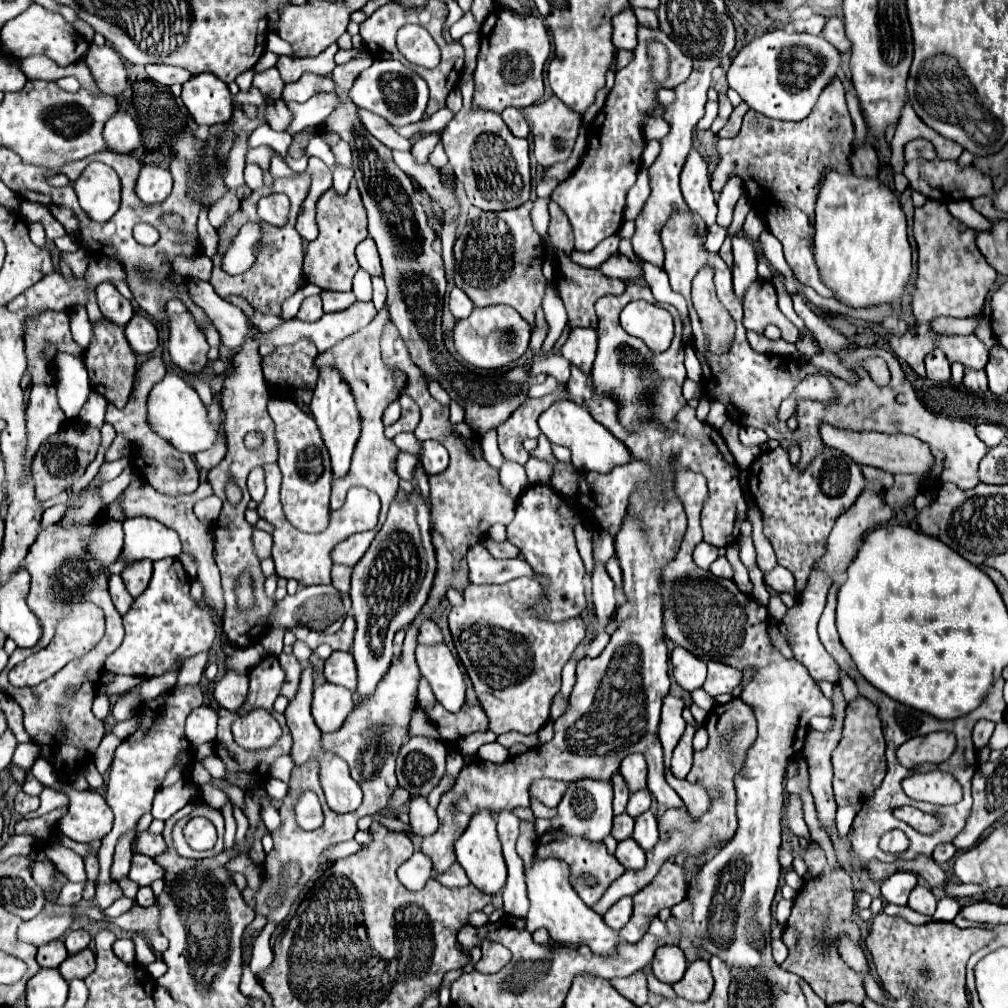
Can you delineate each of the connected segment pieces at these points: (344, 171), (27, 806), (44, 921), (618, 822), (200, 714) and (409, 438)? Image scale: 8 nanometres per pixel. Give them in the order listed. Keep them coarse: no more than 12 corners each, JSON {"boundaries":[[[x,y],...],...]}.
{"boundaries":[[[333,168],[333,190],[343,196],[353,180],[353,170]],[[25,792],[15,796],[15,810],[27,814],[39,808],[39,798]],[[39,914],[19,926],[21,942],[39,946],[64,935],[71,915]],[[629,814],[613,818],[613,838],[617,842],[631,838],[633,820]],[[199,706],[187,716],[185,736],[193,746],[213,742],[217,714]],[[403,432],[393,442],[399,450],[417,454],[421,442],[413,434]]]}

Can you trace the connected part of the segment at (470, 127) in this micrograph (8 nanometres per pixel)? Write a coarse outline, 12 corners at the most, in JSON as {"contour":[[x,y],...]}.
{"contour":[[463,110],[441,132],[449,166],[483,210],[529,200],[529,142],[495,112]]}

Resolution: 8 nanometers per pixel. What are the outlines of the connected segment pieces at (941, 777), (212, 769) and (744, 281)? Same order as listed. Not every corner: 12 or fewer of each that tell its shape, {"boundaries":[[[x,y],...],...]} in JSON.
{"boundaries":[[[945,772],[911,774],[903,790],[913,800],[955,804],[959,782]],[[215,754],[201,764],[213,778],[225,776],[225,764]],[[733,240],[733,290],[743,300],[757,280],[751,240]]]}

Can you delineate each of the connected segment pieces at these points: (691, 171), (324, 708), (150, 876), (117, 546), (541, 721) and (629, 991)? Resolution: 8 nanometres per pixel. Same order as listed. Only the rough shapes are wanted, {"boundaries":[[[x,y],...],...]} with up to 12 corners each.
{"boundaries":[[[691,150],[681,192],[707,226],[717,204],[705,160]],[[327,682],[313,690],[313,718],[321,732],[339,730],[353,692]],[[135,854],[129,878],[139,886],[165,876],[165,870],[149,856]],[[117,520],[99,526],[89,552],[105,566],[123,548],[123,528]],[[531,578],[449,614],[489,730],[537,734],[581,618],[535,616]],[[643,970],[611,980],[619,994],[635,1006],[649,998],[647,972]]]}

